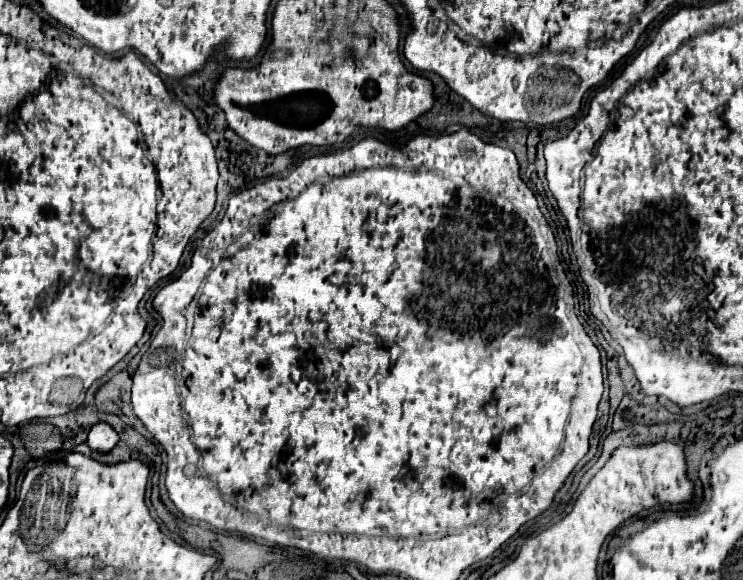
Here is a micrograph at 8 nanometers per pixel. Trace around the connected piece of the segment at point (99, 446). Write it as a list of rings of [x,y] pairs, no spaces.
[[[95,424],[89,432],[89,438],[87,438],[87,446],[95,452],[101,452],[101,454],[107,454],[111,452],[119,442],[119,436],[117,432],[109,426],[109,424]]]

